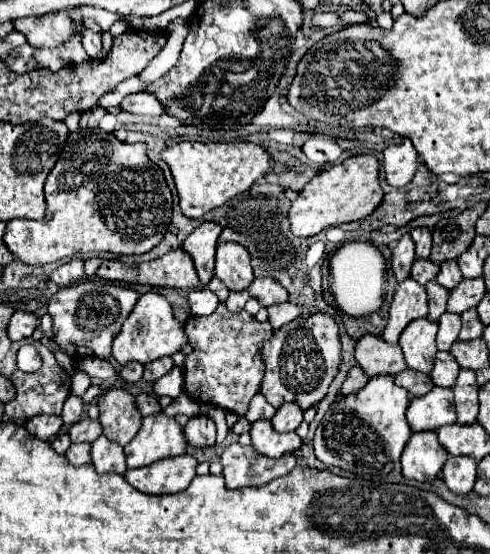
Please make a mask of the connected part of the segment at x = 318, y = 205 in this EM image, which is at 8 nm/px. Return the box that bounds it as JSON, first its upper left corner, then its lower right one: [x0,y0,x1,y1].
[289,155,385,237]

